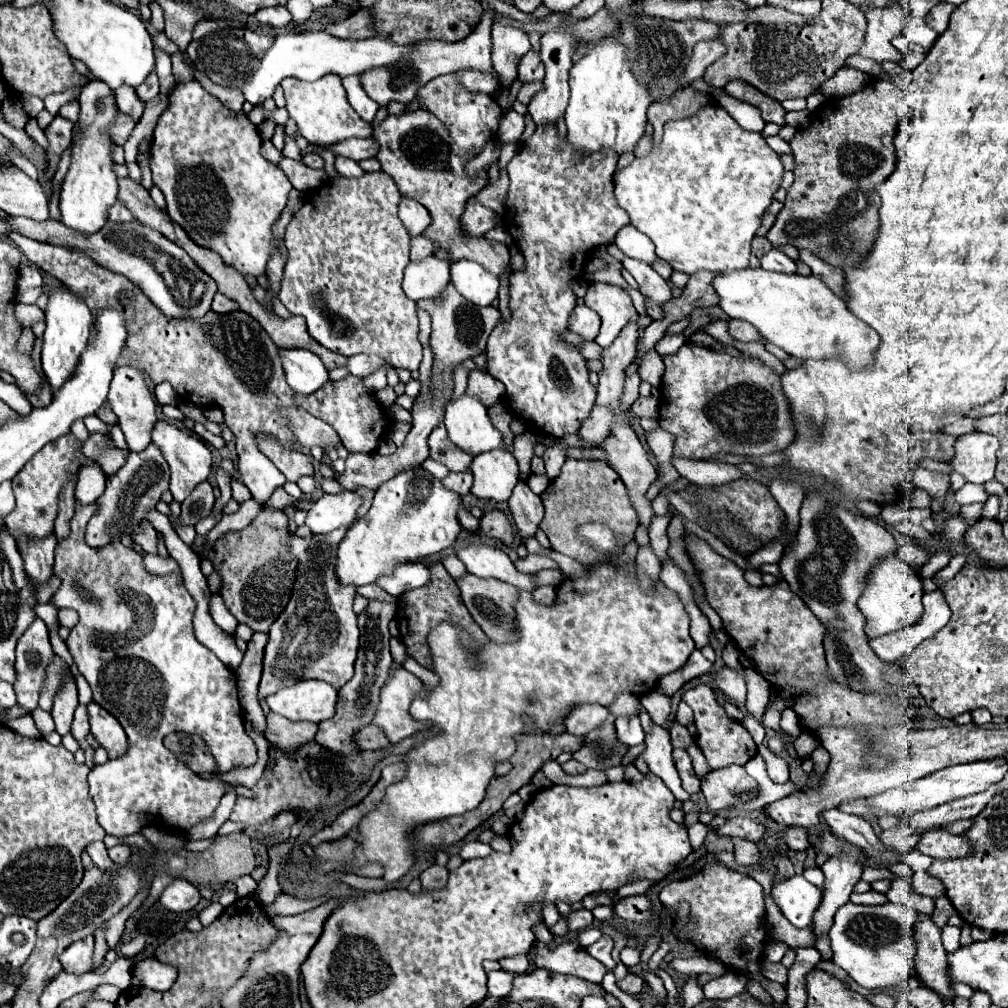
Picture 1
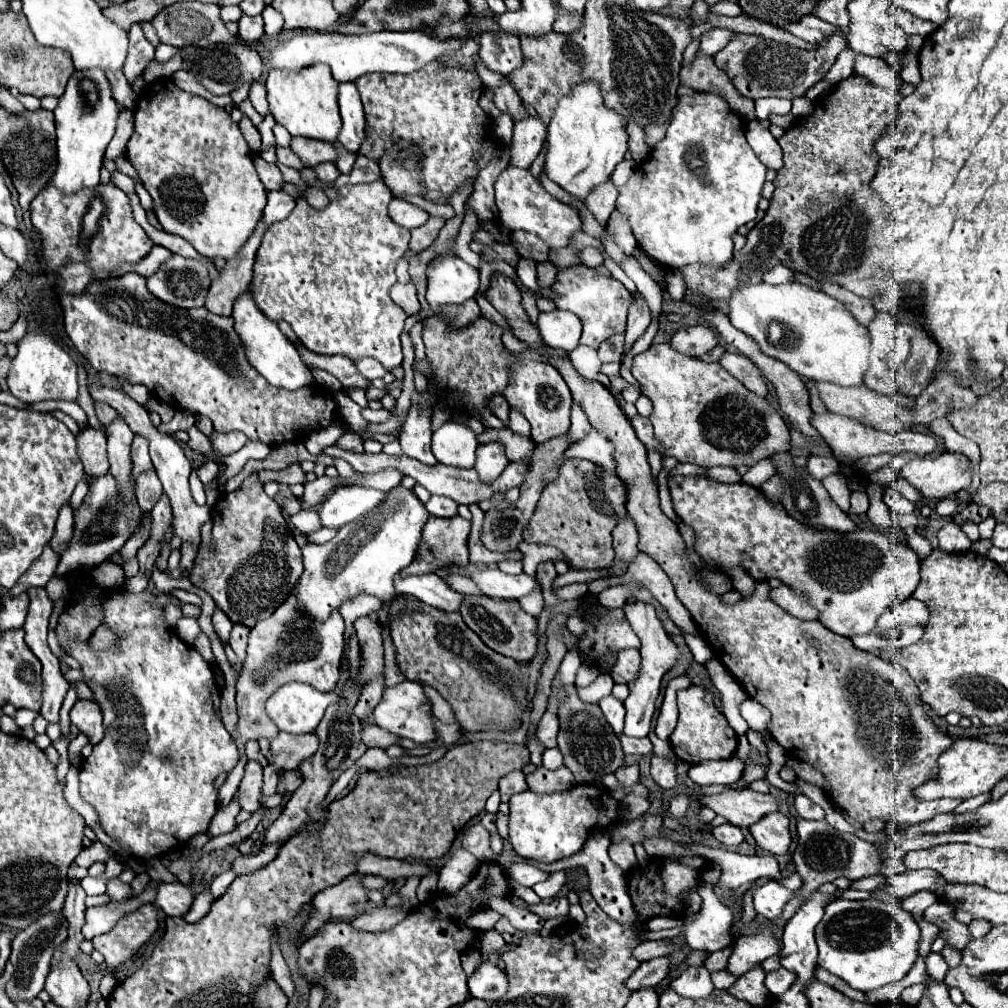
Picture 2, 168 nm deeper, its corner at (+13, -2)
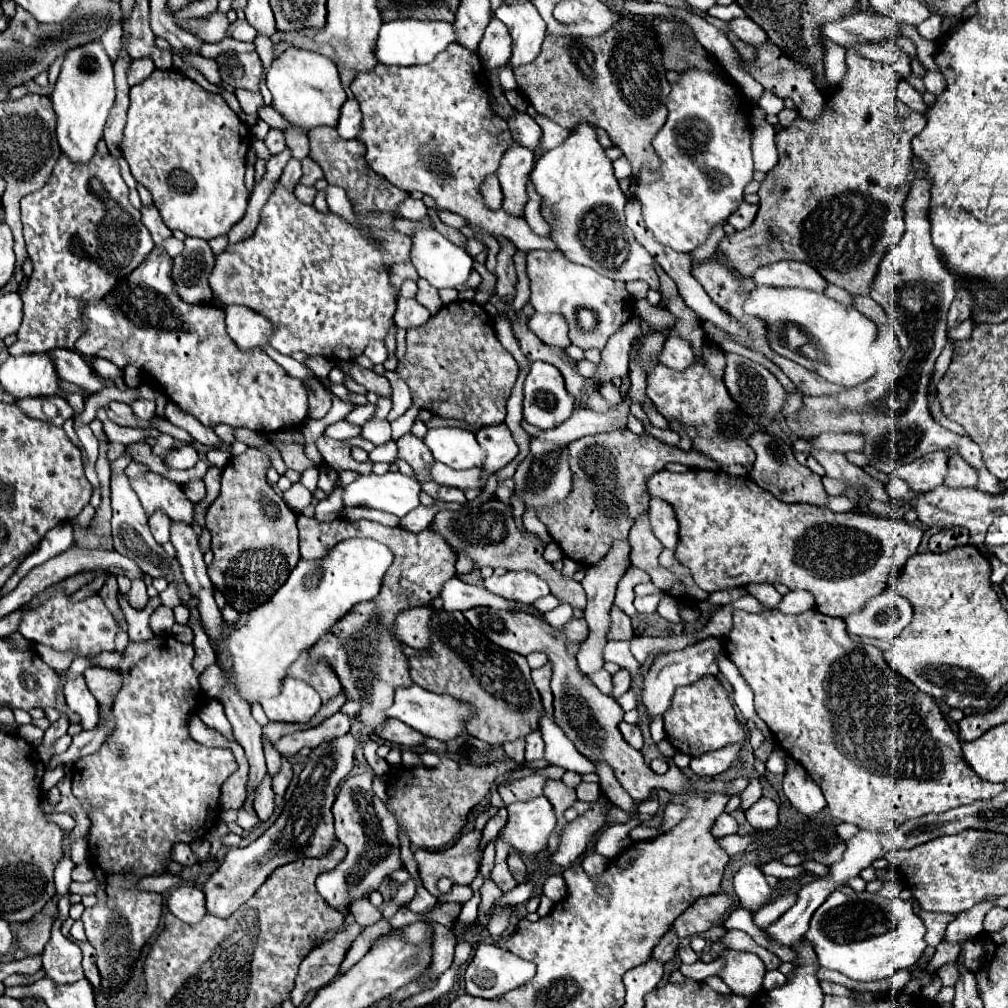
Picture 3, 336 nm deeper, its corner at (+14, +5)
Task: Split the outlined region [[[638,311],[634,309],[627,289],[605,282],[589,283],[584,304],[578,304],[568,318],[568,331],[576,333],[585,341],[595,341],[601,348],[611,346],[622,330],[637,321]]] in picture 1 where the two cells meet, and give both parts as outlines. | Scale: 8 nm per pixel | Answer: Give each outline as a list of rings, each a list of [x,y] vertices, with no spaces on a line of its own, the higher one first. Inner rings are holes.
[[[589,283],[584,296],[584,305],[600,316],[601,325],[595,342],[601,348],[611,346],[622,330],[639,317],[627,289],[615,284]]]
[[[578,304],[568,318],[568,331],[585,341],[595,341],[600,330],[600,316],[584,304]]]

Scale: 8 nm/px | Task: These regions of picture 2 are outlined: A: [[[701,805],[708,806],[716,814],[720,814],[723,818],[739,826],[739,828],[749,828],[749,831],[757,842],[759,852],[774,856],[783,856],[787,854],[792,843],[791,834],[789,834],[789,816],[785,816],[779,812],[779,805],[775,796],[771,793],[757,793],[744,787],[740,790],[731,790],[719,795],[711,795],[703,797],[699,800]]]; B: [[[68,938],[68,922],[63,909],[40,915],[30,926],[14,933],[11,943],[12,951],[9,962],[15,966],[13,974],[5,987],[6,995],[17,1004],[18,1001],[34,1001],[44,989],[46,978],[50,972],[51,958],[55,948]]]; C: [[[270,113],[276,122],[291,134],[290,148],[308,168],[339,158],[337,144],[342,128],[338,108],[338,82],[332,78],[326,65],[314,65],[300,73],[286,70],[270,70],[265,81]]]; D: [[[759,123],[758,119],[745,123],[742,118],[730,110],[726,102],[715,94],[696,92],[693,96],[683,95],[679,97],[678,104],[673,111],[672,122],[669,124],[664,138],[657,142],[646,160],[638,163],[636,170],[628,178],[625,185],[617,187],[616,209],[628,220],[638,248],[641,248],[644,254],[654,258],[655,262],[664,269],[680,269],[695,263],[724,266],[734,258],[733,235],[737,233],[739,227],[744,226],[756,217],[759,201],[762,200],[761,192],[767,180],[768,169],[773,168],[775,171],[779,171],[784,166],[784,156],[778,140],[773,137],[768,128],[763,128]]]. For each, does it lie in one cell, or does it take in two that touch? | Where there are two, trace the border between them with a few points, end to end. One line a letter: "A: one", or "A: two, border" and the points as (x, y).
A: two, border (778, 811), (768, 813), (749, 828)
B: one
C: two, border (293, 137), (304, 136), (314, 139), (325, 139), (336, 143)
D: two, border (745, 123), (745, 139), (767, 169)

